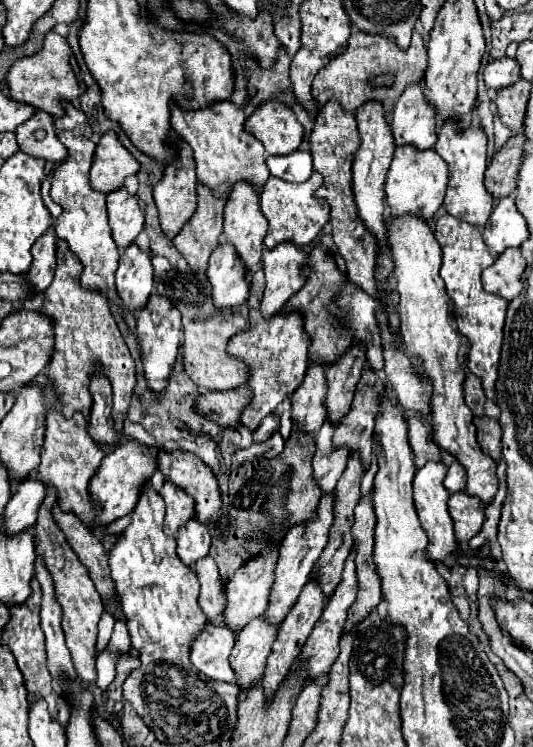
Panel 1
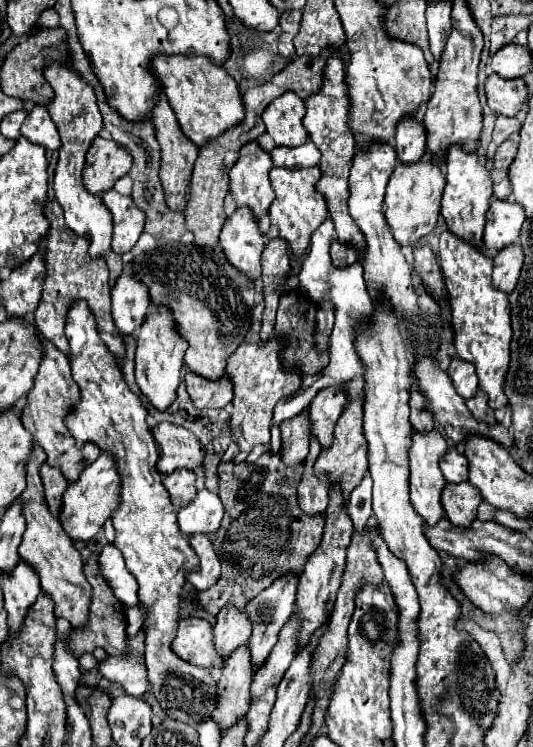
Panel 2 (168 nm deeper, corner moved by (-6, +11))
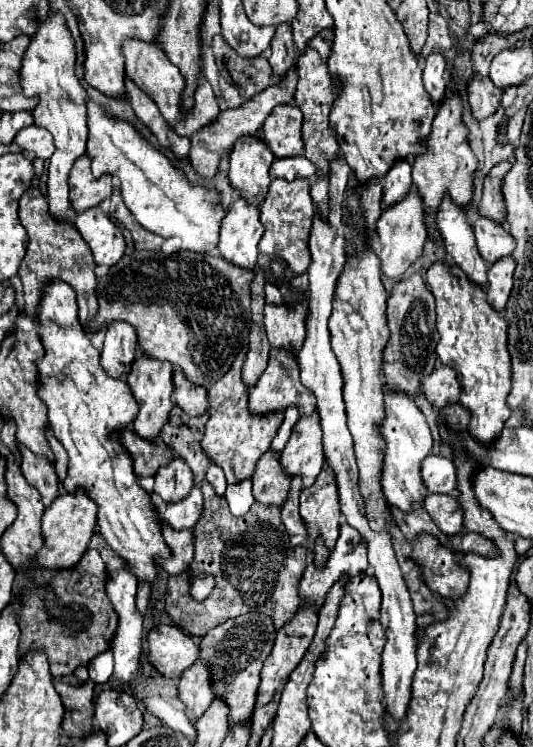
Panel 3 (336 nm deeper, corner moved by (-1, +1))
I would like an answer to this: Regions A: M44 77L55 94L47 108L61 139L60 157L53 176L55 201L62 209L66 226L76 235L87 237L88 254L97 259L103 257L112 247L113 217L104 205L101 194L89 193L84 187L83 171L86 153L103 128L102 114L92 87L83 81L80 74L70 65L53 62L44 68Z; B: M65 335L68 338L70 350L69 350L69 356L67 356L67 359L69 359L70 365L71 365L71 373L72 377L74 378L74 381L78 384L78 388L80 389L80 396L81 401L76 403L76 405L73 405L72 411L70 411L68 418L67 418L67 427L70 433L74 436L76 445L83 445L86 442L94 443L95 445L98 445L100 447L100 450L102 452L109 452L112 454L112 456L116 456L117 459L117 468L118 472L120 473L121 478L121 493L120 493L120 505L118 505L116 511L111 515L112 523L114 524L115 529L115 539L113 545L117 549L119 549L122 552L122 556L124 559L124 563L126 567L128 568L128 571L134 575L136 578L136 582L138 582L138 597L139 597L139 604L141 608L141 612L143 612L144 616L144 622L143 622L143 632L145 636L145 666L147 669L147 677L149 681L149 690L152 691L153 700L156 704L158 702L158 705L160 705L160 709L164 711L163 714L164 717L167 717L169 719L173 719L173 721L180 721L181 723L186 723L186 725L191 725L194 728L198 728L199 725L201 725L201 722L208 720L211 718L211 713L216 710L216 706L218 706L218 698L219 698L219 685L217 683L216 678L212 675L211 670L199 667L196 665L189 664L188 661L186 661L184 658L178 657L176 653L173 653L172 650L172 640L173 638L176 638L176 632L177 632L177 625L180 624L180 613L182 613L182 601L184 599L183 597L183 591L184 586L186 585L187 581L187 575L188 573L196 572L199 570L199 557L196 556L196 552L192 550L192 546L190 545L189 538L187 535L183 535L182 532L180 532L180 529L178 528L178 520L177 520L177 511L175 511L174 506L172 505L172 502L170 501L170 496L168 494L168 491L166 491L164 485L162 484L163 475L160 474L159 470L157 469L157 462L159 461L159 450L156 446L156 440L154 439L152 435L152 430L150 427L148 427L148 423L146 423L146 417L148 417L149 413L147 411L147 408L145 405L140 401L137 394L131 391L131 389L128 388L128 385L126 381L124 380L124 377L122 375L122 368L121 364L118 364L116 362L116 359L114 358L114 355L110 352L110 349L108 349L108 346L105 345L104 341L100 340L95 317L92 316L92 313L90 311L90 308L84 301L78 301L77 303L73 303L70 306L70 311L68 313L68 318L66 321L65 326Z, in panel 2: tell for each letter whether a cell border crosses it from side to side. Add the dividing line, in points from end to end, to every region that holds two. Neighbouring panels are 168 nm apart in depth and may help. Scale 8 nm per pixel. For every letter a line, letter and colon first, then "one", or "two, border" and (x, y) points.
A: one
B: one

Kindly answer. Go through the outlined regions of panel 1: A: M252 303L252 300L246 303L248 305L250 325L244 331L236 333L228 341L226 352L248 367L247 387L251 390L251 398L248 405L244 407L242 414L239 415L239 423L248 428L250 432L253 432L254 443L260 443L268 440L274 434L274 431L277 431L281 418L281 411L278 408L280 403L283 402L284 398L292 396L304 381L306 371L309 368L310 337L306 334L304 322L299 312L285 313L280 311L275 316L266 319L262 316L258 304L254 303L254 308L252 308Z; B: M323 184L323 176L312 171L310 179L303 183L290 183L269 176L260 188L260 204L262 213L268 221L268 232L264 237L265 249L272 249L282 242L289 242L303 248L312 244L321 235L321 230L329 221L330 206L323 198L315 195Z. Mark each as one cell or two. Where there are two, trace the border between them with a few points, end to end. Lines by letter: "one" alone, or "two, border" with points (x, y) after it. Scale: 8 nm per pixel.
A: two, border (277, 409), (270, 412), (260, 422), (254, 432)
B: one

